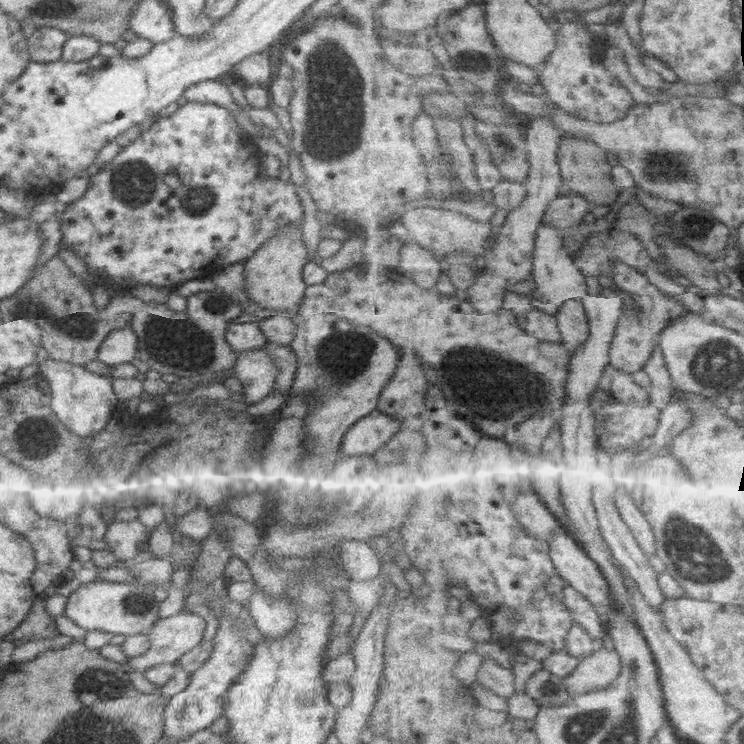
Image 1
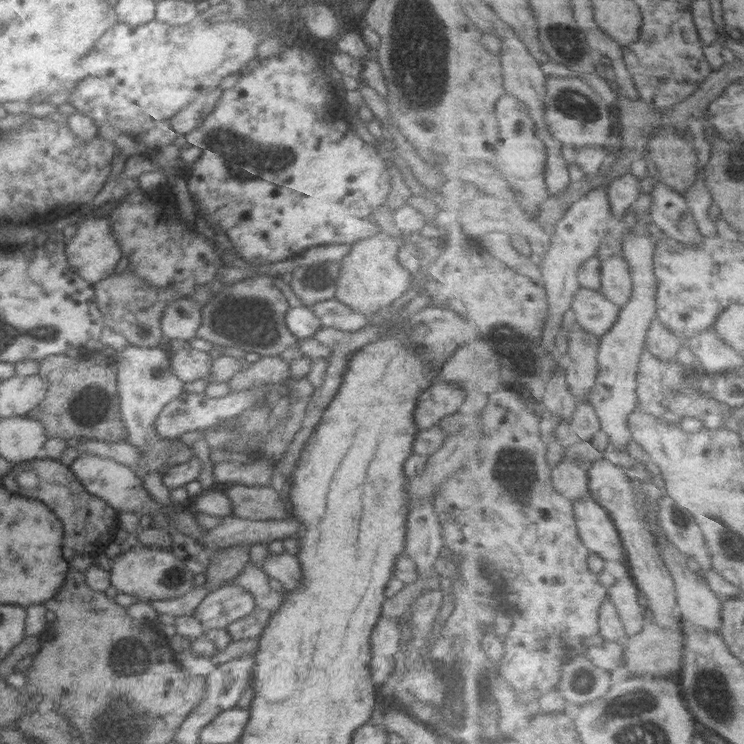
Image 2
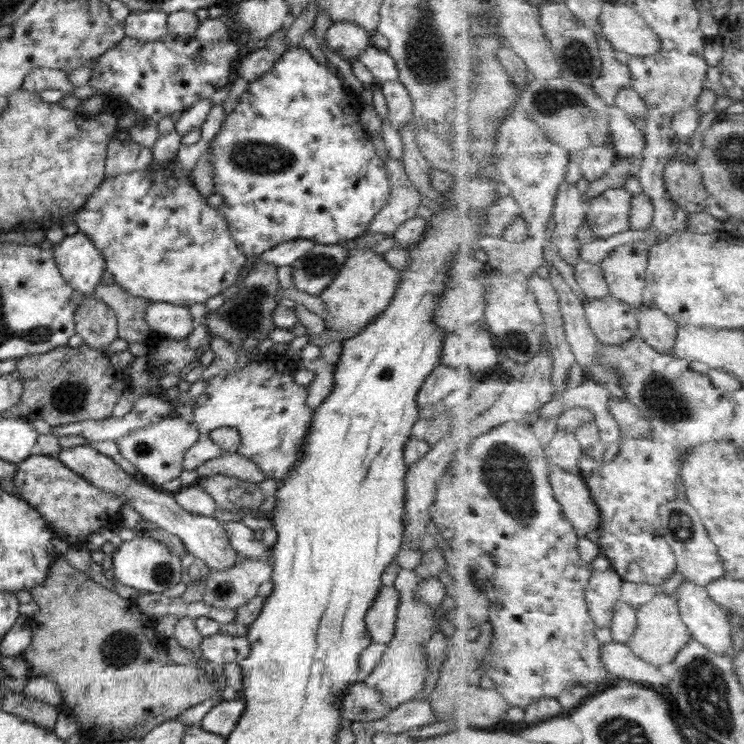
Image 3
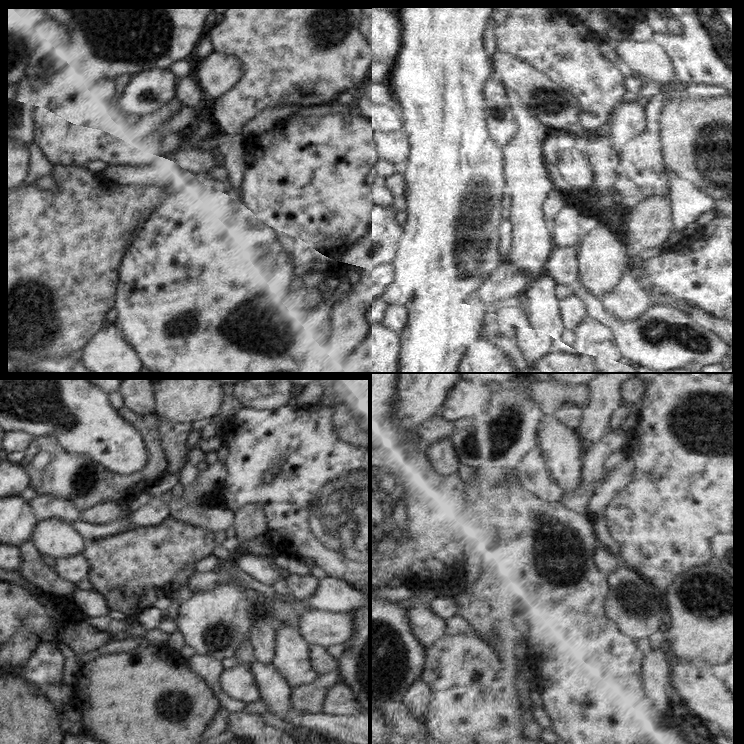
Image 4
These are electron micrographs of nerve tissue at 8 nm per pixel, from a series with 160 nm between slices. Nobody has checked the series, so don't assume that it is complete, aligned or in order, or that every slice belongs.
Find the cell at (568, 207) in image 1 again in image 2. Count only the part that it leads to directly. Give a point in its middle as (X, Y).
(623, 193)

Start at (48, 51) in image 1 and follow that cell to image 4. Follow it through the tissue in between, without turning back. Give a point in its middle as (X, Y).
(147, 92)

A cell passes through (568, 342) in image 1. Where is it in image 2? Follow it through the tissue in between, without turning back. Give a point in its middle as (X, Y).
(618, 283)

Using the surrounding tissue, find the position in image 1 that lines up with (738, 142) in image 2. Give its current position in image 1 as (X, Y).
(655, 167)

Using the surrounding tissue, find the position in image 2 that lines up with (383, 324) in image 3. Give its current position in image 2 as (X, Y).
(392, 331)

